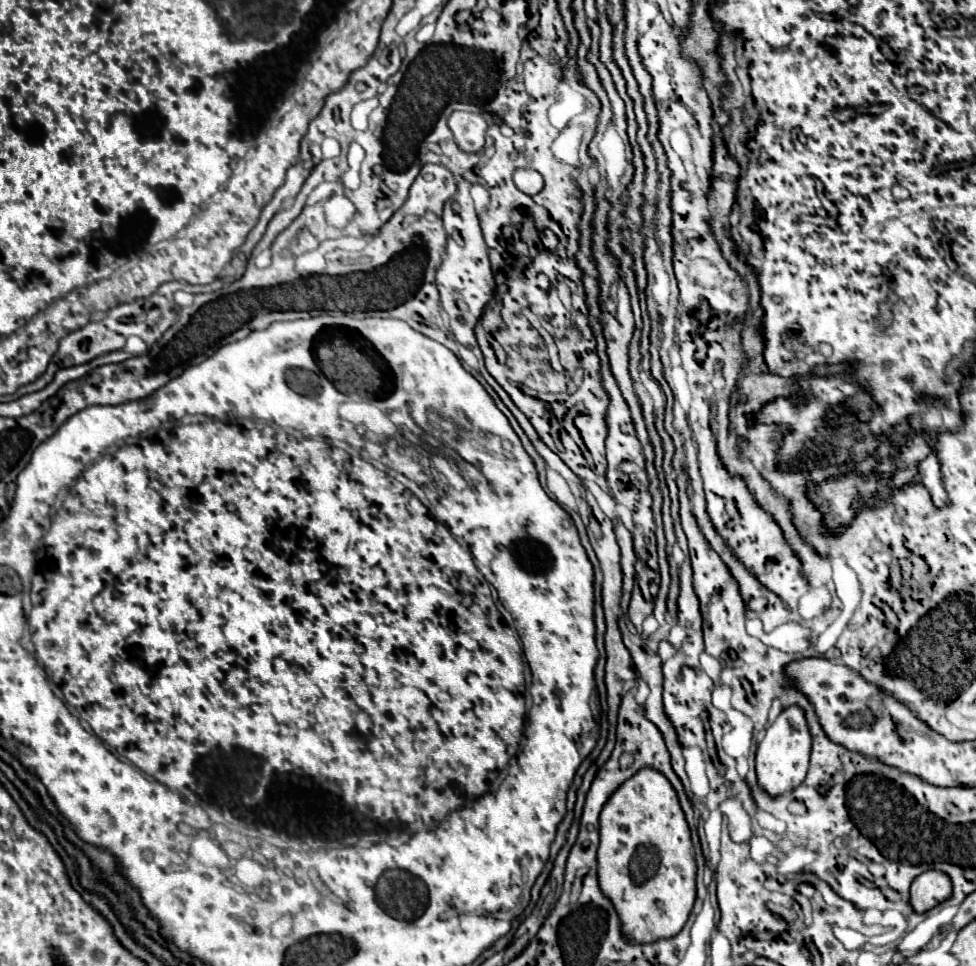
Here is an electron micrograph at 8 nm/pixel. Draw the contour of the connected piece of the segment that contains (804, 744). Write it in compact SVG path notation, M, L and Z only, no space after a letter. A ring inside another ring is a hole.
M796 706L782 710L776 722L766 728L766 736L760 742L760 748L756 752L756 776L758 776L760 788L766 794L776 798L792 792L804 782L808 772L808 762L810 762L810 742L812 738L804 722L804 712L796 710Z

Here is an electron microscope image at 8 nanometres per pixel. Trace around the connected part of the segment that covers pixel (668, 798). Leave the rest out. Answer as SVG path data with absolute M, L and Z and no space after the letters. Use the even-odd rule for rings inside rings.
M651 768L639 770L612 794L599 816L598 884L602 894L614 904L620 932L632 944L650 944L676 936L694 906L696 862L690 854L690 830L678 796L664 774Z

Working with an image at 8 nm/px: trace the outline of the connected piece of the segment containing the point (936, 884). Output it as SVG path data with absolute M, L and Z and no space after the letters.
M928 870L912 882L912 886L910 886L910 906L914 908L914 912L924 914L930 908L934 908L936 904L950 898L950 894L952 894L950 878L942 872Z

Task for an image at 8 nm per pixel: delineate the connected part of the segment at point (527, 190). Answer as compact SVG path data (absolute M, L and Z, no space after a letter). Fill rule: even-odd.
M518 168L514 172L514 184L524 194L538 194L544 186L542 176L536 170L530 170L530 168Z

